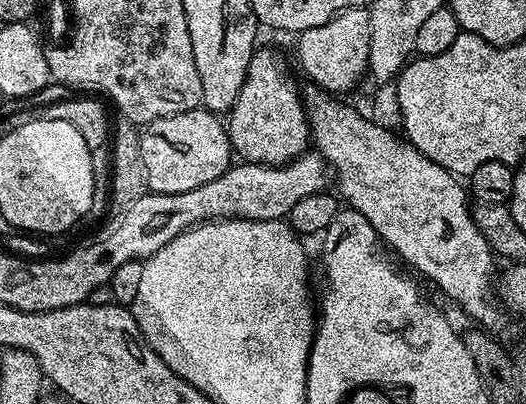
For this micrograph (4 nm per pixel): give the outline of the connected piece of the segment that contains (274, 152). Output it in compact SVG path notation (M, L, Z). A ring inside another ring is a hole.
M257 49L248 65L248 75L242 84L242 92L238 92L238 100L226 118L228 139L232 141L233 151L241 154L244 162L257 162L260 166L287 166L289 162L299 158L310 146L308 115L302 94L296 91L294 83L288 79L280 58L272 50Z

